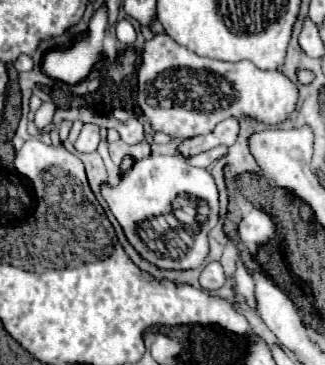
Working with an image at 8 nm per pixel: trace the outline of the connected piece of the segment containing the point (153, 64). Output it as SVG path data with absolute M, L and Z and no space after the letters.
M157 34L153 40L145 42L145 48L143 48L143 62L139 66L137 104L143 110L143 114L149 120L153 130L167 134L173 140L185 140L185 138L193 138L193 136L211 132L217 122L221 122L229 116L235 116L235 118L251 116L265 124L283 122L295 110L297 88L279 70L265 72L265 70L259 70L257 66L249 64L247 60L237 62L237 64L209 60L209 58L197 56L195 52L187 50L185 46L179 46L167 34Z

